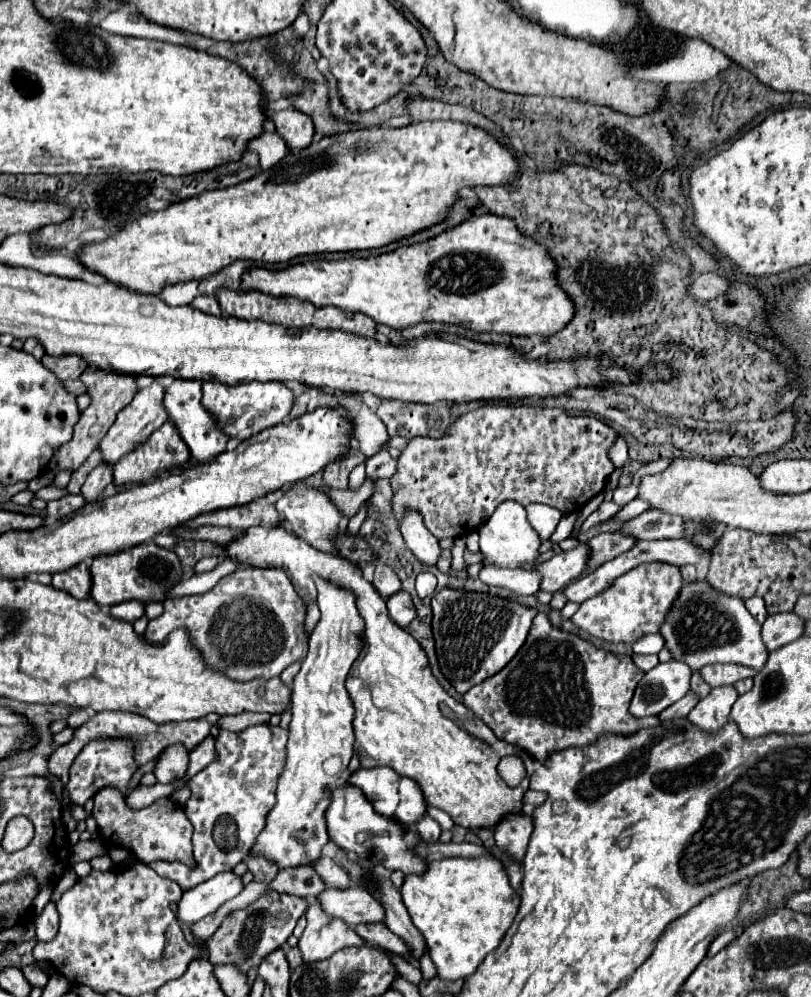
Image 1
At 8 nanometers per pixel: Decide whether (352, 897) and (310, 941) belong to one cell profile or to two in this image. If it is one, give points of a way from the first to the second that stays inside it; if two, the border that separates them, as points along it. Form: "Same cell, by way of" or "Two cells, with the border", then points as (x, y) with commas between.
Two cells, with the border (314, 901), (317, 902), (325, 914), (341, 919), (341, 922), (347, 923), (350, 927), (354, 928)

